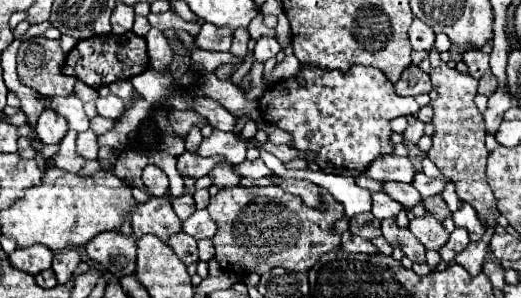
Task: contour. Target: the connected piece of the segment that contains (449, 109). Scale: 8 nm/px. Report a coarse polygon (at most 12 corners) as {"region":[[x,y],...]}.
{"region":[[429,50],[431,162],[489,222],[453,260],[481,272],[497,226],[477,82]]}

